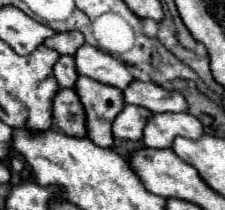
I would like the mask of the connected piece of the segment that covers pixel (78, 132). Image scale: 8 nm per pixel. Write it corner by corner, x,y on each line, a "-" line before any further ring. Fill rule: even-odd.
59,88
53,98
53,124
67,136
85,136
83,106
73,88

